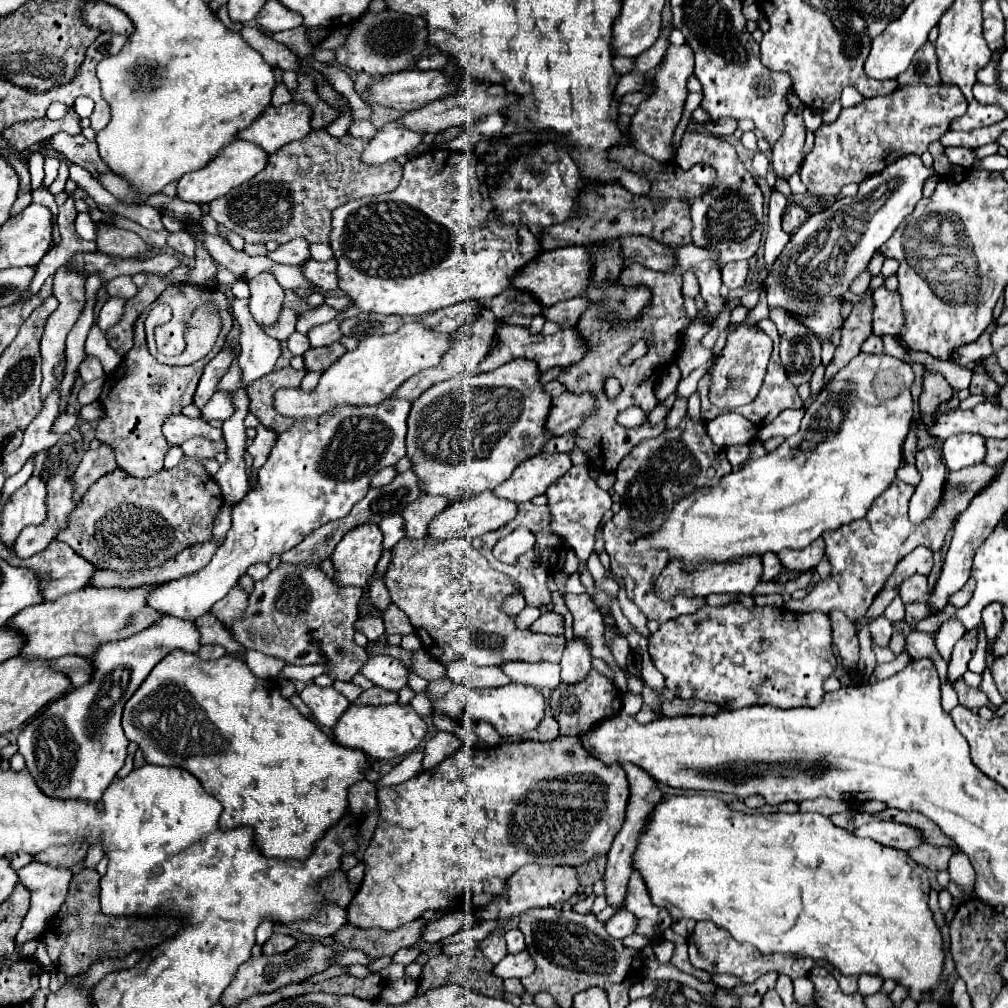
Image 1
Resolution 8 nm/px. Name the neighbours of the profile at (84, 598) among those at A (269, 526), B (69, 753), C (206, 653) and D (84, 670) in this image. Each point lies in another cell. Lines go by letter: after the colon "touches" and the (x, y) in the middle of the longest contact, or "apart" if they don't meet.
A: touches (152, 606)
B: touches (126, 637)
C: apart
D: touches (71, 654)

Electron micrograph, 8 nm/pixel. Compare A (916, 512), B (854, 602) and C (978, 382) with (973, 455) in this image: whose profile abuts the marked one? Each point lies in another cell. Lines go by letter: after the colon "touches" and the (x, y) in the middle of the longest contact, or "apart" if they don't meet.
A: touches (943, 460)
B: touches (967, 467)
C: apart

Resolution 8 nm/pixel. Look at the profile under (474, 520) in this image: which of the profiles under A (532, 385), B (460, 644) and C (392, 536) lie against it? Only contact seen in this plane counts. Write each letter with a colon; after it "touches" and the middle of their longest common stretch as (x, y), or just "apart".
A: touches (471, 497)
B: touches (436, 538)
C: apart

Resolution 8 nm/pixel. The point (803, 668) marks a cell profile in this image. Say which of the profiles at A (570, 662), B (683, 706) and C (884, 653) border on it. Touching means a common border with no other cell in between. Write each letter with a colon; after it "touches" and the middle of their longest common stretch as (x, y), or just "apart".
A: apart
B: touches (699, 699)
C: apart

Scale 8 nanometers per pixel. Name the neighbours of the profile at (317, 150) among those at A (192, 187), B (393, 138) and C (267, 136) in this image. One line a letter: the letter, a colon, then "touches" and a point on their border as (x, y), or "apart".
A: touches (242, 183)
B: touches (373, 163)
C: touches (292, 141)

